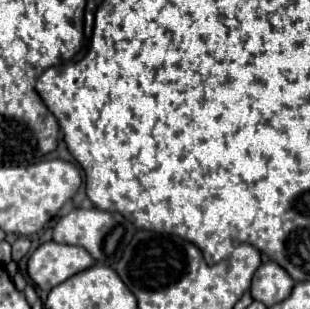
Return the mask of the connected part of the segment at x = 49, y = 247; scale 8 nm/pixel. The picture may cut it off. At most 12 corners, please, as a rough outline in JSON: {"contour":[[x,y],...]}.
{"contour":[[45,242],[27,260],[27,276],[49,292],[89,268],[81,246]]}

